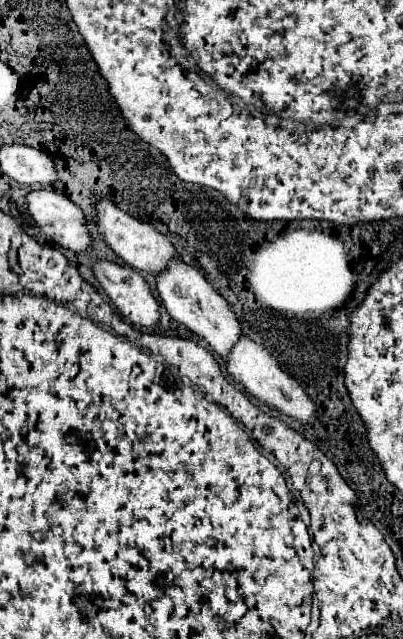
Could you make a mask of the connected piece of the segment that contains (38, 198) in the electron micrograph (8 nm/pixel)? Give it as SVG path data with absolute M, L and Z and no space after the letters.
M34 190L28 194L28 208L38 228L60 246L72 252L86 252L94 240L86 228L84 212L52 190Z

